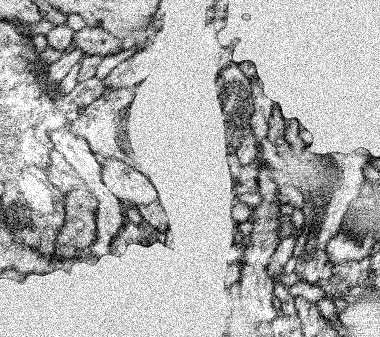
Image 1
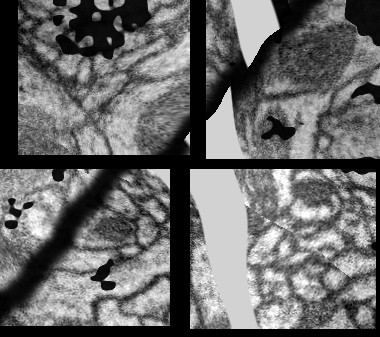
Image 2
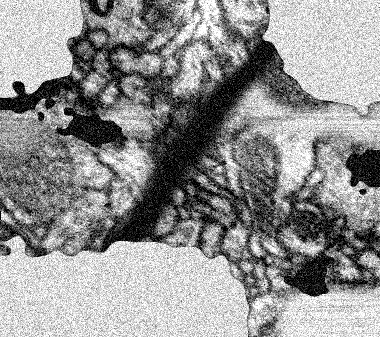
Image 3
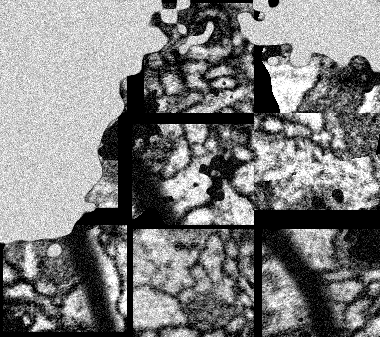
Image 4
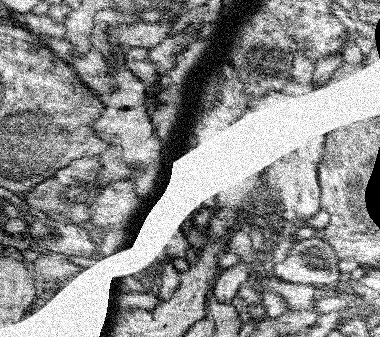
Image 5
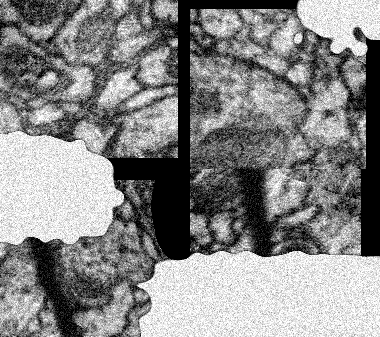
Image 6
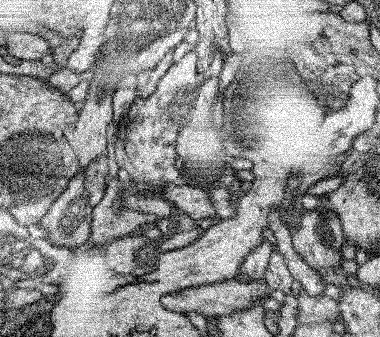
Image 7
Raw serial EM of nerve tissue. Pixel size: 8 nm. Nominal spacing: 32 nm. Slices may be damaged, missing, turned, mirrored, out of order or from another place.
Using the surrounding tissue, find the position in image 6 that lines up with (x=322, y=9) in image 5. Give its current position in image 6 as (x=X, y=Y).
(x=138, y=246)

